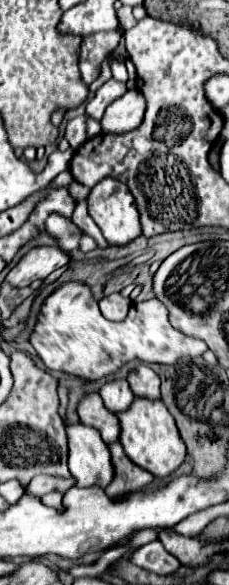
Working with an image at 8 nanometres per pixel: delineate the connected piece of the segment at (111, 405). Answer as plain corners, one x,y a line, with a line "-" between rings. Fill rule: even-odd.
126,380
108,382
106,386
102,386
100,396
104,400
104,406
114,414
128,410
130,404
134,402
134,394
130,392
130,386
126,384

